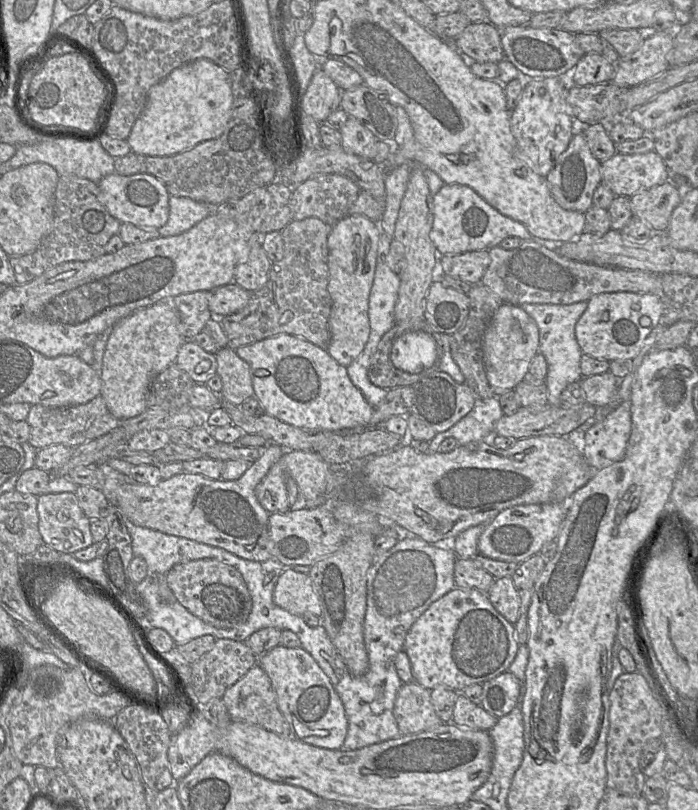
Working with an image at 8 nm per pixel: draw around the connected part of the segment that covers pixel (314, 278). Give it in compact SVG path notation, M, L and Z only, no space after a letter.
M307 217L302 220L291 220L280 231L283 254L279 260L271 263L266 284L261 289L250 292L250 299L242 310L218 318L228 339L227 347L236 350L241 346L250 345L278 334L289 334L327 350L330 342L329 317L331 313L331 298L327 290L327 239L331 228L332 226L318 218Z

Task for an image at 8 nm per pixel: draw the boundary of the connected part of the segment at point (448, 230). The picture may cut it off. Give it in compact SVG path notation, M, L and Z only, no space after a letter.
M444 184L440 190L433 195L433 225L430 231L430 239L437 251L442 255L457 255L464 252L490 250L506 238L517 237L523 241L534 241L550 250L557 251L559 244L563 242L554 242L533 237L527 228L510 217L507 217L489 205L472 188L460 184Z

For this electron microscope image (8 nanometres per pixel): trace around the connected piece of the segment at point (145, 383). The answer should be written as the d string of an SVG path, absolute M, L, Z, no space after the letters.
M161 300L134 311L106 334L101 396L118 420L135 417L147 409L152 381L176 361L180 347L188 340L179 332L179 324L180 317L171 300Z

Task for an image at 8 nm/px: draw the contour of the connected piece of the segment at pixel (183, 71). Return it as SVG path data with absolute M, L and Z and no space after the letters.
M206 58L184 63L171 71L150 88L145 106L127 138L131 151L137 155L171 156L189 150L200 142L218 138L232 118L234 97L231 84L228 71Z

